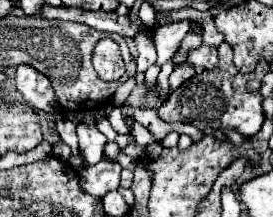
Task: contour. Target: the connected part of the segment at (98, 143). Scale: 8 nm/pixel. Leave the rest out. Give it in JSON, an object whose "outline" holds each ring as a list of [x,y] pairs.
{"outline":[[[79,124],[77,136],[79,136],[79,150],[83,154],[85,164],[99,162],[103,158],[103,148],[107,144],[107,138],[97,130],[97,126]]]}

